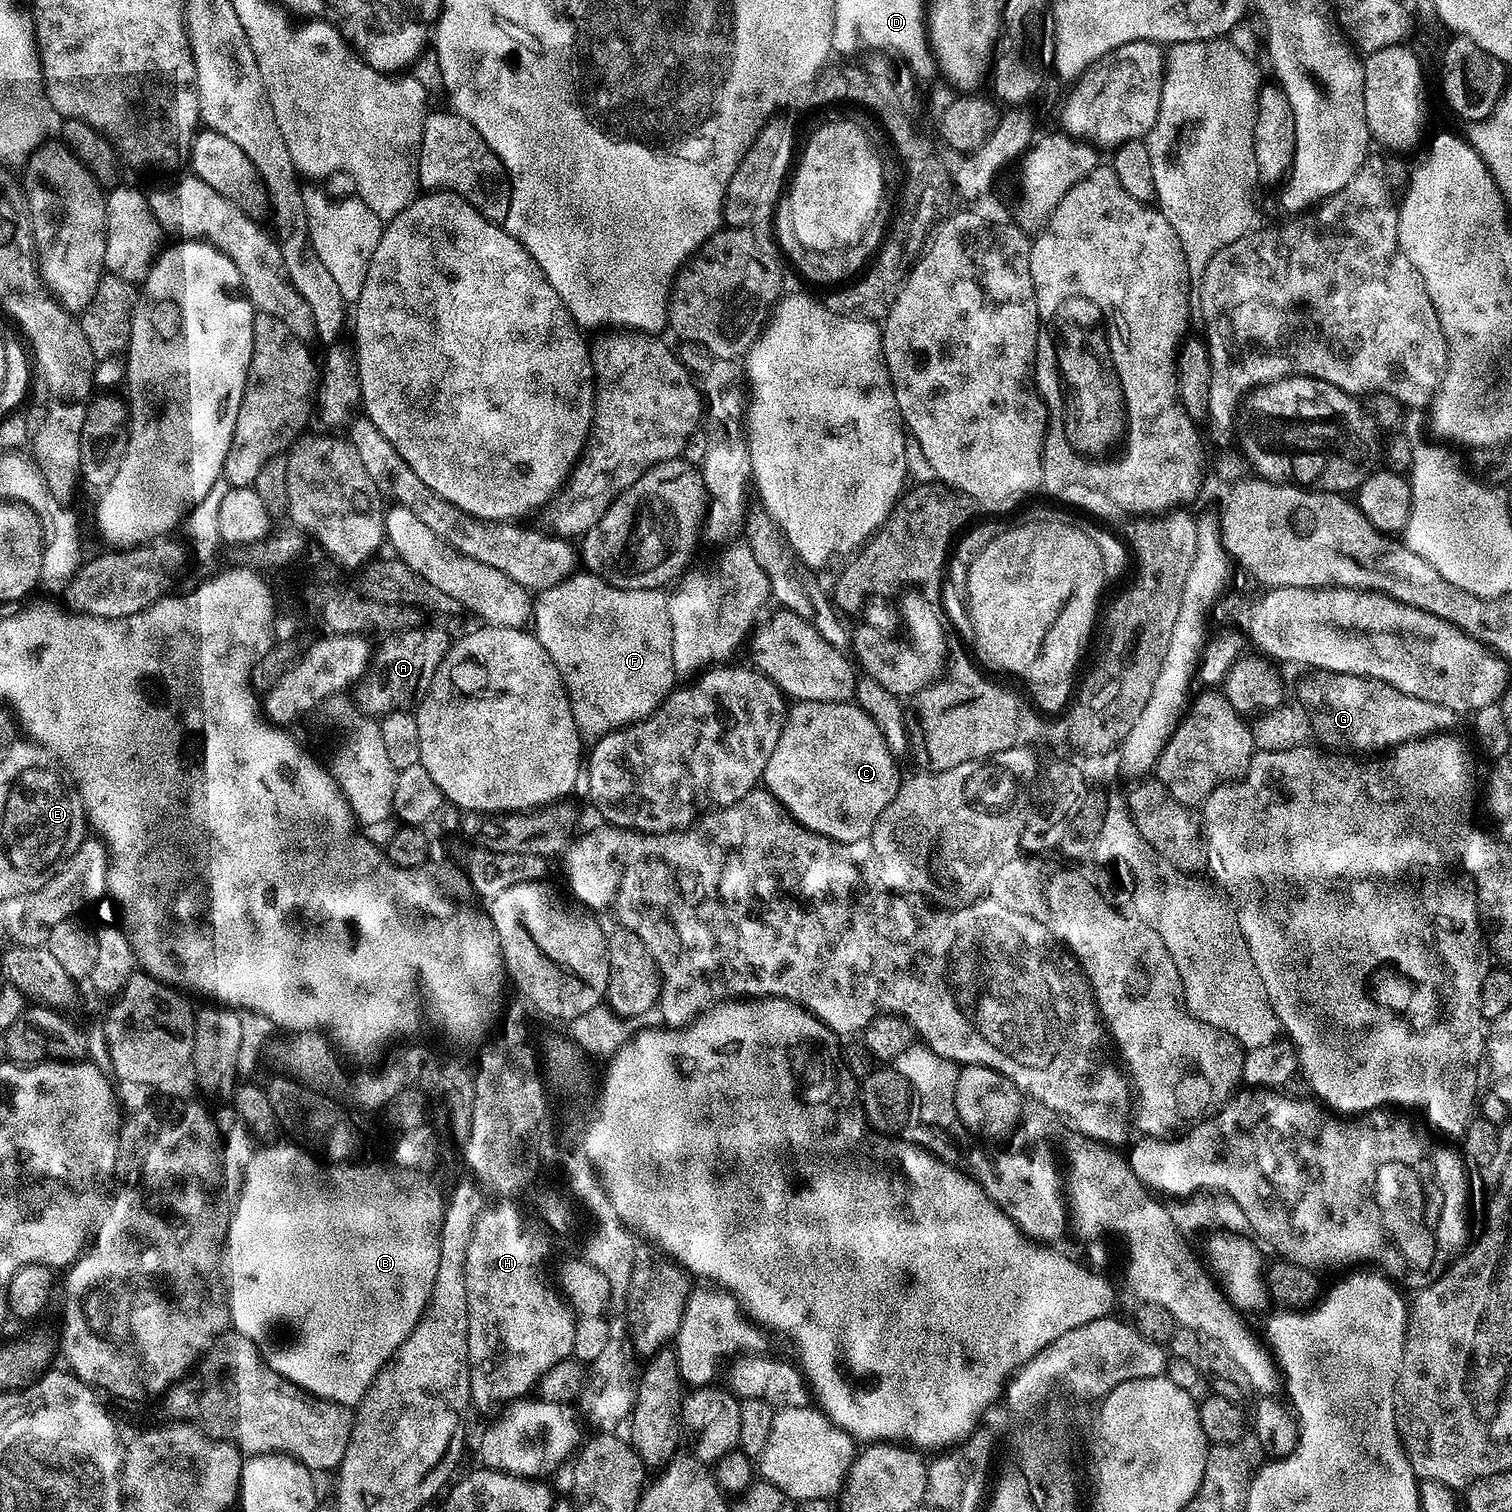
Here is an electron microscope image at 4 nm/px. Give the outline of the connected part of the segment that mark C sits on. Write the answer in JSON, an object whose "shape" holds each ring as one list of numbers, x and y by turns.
{"shape":[[798,700,791,705,788,711,788,719,784,721,784,729,778,738,778,746,774,746,774,754,770,754,770,762,766,762,762,784,767,791,771,792,776,801,780,803,781,808,806,830,822,834,826,838,836,840,840,844,853,844,859,840,867,840,871,837,882,810,886,810,886,806,890,806,890,802,896,797,896,792,900,789,902,783,902,775,900,776,899,770,896,769,896,764,898,764,897,757,893,756,892,751,886,746,886,742,882,738,882,730,878,730,874,718,870,718,870,714,862,711,855,702,842,700,835,700,834,702]]}

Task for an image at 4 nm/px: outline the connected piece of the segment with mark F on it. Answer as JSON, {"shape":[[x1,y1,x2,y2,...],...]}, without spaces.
{"shape":[[587,570,573,571,567,579,544,589,535,597,534,634,538,642,546,646,546,654,554,658,554,666,558,666,558,674,568,691,574,722,581,737,599,738,649,716,677,687,678,673,674,666,668,598,669,593,658,588,615,588,603,576,593,576]]}

